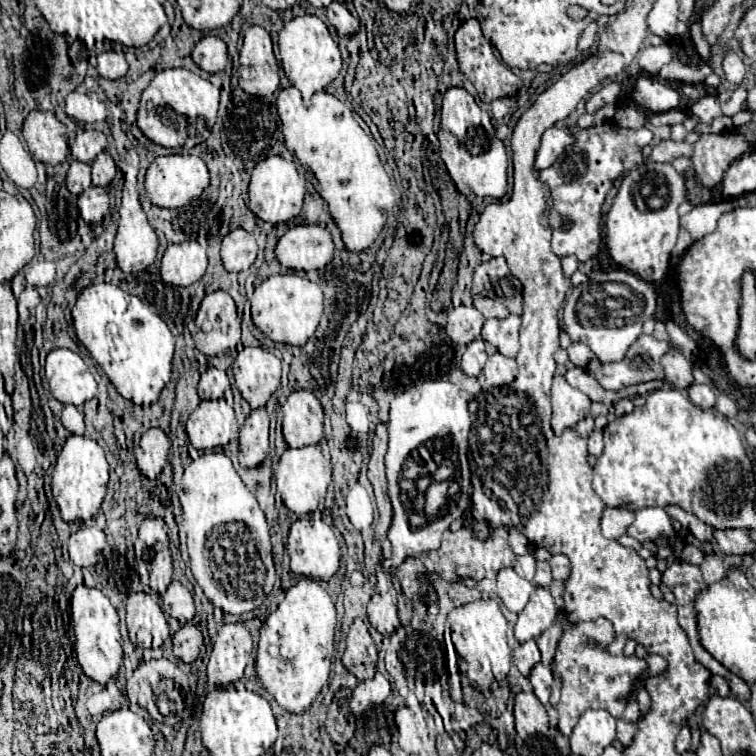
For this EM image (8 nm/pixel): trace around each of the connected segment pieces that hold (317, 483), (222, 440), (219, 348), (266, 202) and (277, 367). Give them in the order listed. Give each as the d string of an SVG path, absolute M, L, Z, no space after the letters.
M315 445L303 449L287 449L275 467L275 483L277 483L277 493L281 495L289 511L297 515L313 513L319 507L321 499L325 499L327 485L331 483L331 471L325 463L321 447Z
M225 399L201 401L189 415L187 435L195 449L213 449L239 437L239 425L233 407Z
M225 291L209 293L201 301L197 316L195 317L195 325L199 329L199 333L193 335L196 348L207 356L223 355L225 351L235 349L239 339L241 339L241 319L237 315L235 301Z
M267 157L259 161L251 173L249 183L249 209L267 223L283 223L299 215L303 207L305 181L299 177L295 163L283 157Z
M245 347L233 363L235 385L251 409L263 407L281 385L281 361L263 347Z

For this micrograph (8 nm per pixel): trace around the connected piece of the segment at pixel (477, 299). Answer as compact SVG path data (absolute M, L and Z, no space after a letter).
M473 295L473 305L485 315L485 317L497 317L497 319L503 319L509 315L509 311L495 299L489 299L489 297L483 297L483 295Z

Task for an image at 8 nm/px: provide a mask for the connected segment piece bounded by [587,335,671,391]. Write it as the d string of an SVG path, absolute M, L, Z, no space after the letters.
M641 335L627 357L619 363L601 363L599 359L589 361L587 373L593 375L605 389L619 391L627 385L637 385L645 381L663 379L663 369L659 365L661 357L669 351L669 341L657 341L651 335Z

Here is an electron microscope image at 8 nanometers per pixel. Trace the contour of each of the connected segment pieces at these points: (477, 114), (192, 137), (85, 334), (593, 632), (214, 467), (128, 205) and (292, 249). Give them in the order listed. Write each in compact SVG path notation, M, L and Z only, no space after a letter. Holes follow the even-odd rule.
M451 87L443 95L443 111L441 111L441 129L439 129L439 141L441 149L439 155L447 165L447 171L451 179L455 181L457 189L463 195L477 195L477 197L493 197L501 199L507 193L507 151L505 145L495 137L495 129L491 125L491 117L487 111L483 111L475 99L463 89L463 87Z
M165 69L153 77L141 95L137 127L157 145L171 149L191 149L209 137L209 131L217 119L217 107L219 89L207 79L187 69Z
M99 283L83 289L71 315L77 339L107 373L119 395L135 405L157 403L159 393L171 381L175 337L155 308L111 283Z
M603 617L583 623L567 621L563 637L557 645L557 653L553 657L553 671L561 679L561 701L557 705L557 711L559 731L563 735L571 735L579 717L587 709L605 709L613 717L619 717L625 705L631 701L631 689L635 687L637 677L647 669L647 661L637 655L631 657L609 655L607 643L611 643L613 639L615 639L613 625Z
M207 451L185 467L181 505L189 567L205 597L225 613L241 615L255 611L267 597L267 571L275 571L269 525L257 499L243 485L225 453ZM257 537L263 537L263 551L257 549Z
M123 161L121 171L125 175L125 185L123 185L123 203L121 203L121 209L119 209L121 219L119 219L119 229L117 229L117 237L115 237L115 255L117 255L119 269L125 271L125 273L133 273L133 271L143 271L151 263L155 263L157 235L155 235L153 227L149 225L149 221L145 217L145 211L141 209L141 203L139 203L139 193L137 193L139 167Z
M297 225L277 241L275 257L287 269L323 269L333 259L333 239L319 225Z

